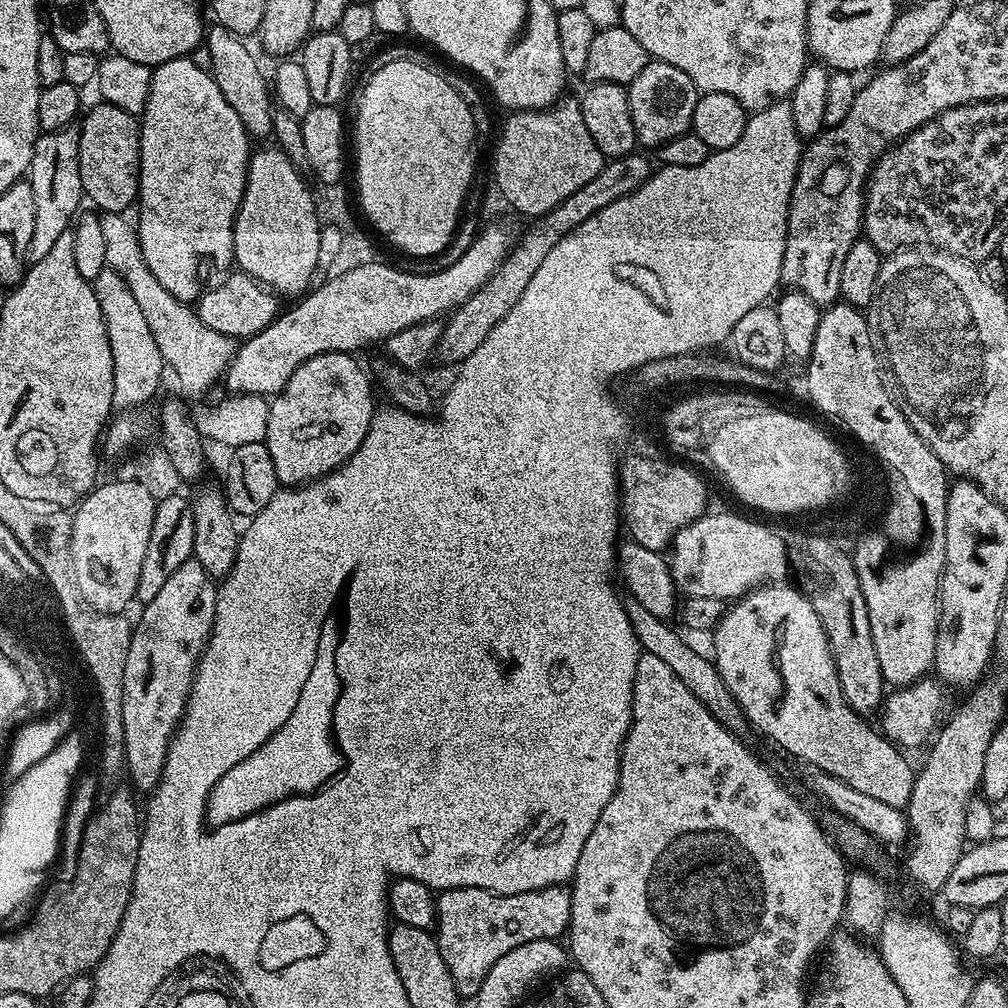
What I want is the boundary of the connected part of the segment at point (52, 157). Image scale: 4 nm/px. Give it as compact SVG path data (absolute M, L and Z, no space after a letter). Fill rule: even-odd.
M69 126L53 132L41 132L36 139L30 183L34 194L34 238L28 247L28 255L33 261L44 257L58 238L73 227L81 211L80 200L85 199L80 177L80 129Z

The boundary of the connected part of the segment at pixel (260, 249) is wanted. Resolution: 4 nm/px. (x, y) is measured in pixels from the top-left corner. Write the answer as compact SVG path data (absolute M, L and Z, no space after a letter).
M279 147L253 151L248 161L248 181L236 220L232 223L234 234L234 264L239 271L252 276L277 297L299 298L309 291L315 262L318 259L319 240L322 229L313 220L313 207L317 201L312 197L308 184L303 180L301 169L295 168L290 158Z

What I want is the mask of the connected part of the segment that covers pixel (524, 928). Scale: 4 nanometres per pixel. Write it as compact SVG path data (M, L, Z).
M564 886L509 896L498 896L485 888L446 888L436 897L434 935L461 997L475 998L502 954L510 954L514 946L526 946L526 942L559 941L571 923L572 894Z

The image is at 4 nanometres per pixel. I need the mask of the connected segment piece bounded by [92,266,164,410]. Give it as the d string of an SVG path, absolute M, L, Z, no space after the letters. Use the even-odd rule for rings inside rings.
M106 266L98 274L98 278L93 280L92 285L95 296L99 300L103 321L106 322L107 338L110 340L111 354L114 359L114 398L112 399L112 405L118 410L132 410L132 407L148 401L155 394L160 384L162 370L164 372L162 356L145 321L145 317L143 317L135 297L122 276L113 268Z

